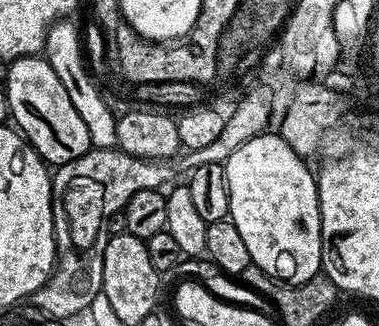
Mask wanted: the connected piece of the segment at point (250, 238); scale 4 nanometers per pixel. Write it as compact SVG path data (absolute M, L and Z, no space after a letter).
M263 132L249 139L246 143L240 144L238 148L230 156L228 156L224 163L227 180L228 196L230 197L230 212L229 221L236 224L240 236L244 240L244 245L248 248L248 256L253 265L259 266L262 271L270 278L280 282L285 282L292 286L299 286L302 282L310 281L313 277L322 270L322 225L320 224L320 208L318 207L318 184L316 181L315 171L309 170L307 163L303 157L298 155L287 144L279 133Z

